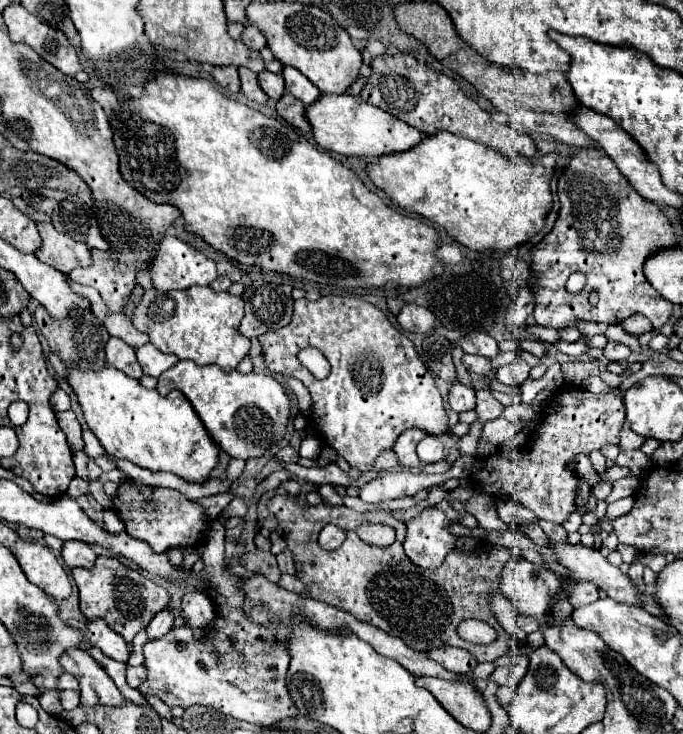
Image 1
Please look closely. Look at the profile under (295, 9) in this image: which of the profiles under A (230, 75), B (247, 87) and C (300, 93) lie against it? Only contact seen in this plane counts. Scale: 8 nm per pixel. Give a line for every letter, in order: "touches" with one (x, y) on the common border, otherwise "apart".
A: apart
B: apart
C: touches (304, 76)

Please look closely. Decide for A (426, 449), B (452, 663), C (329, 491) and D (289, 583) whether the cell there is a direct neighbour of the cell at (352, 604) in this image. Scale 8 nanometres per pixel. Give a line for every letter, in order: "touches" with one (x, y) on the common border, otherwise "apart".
A: apart
B: touches (455, 646)
C: touches (330, 505)
D: touches (301, 582)

